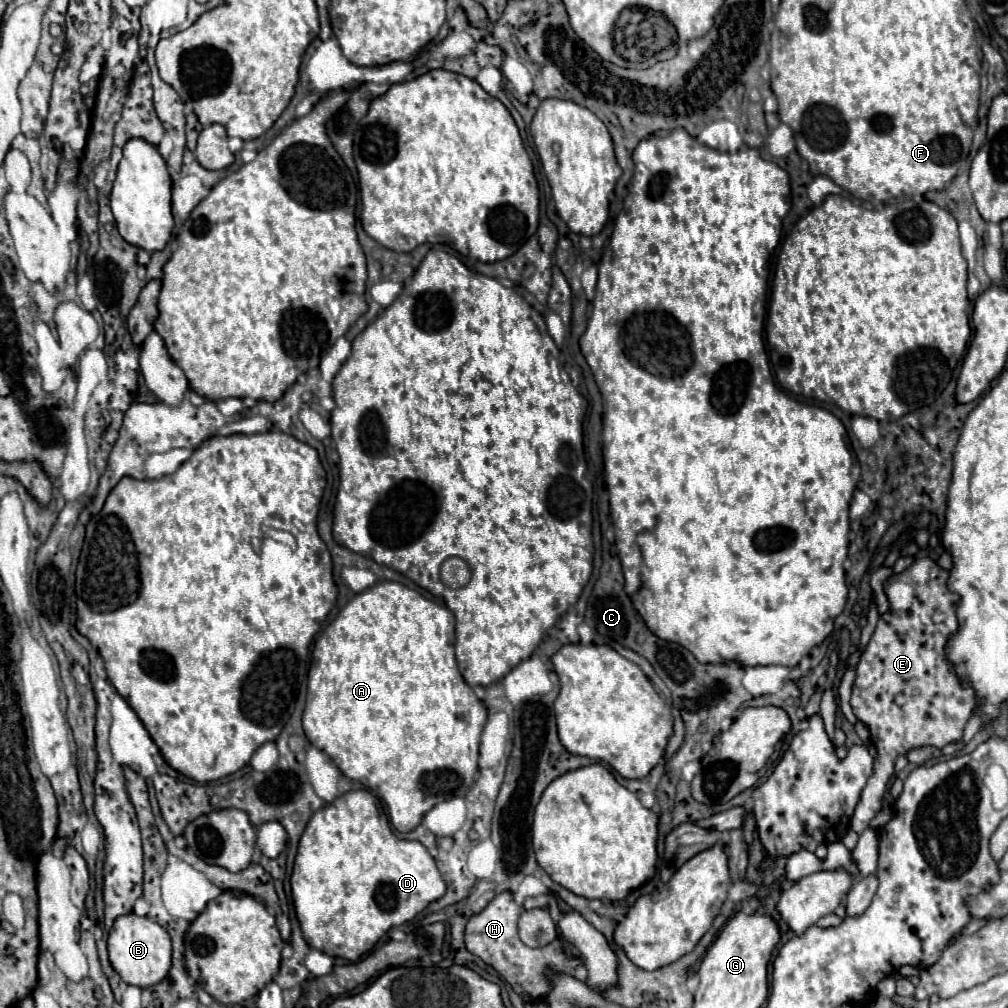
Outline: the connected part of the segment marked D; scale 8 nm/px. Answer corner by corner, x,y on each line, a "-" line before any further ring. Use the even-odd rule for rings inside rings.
365,789
347,791
313,813
299,841
291,887
295,913
309,947
347,961
357,961
361,955
371,951
391,927
399,927
413,919
447,891
429,851
419,841
395,837
387,817
379,813
375,797

